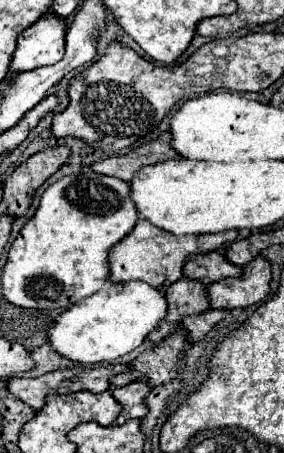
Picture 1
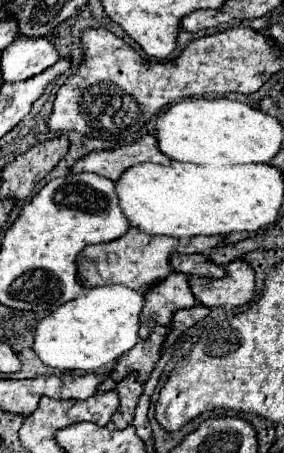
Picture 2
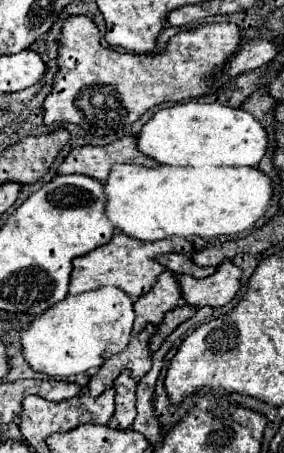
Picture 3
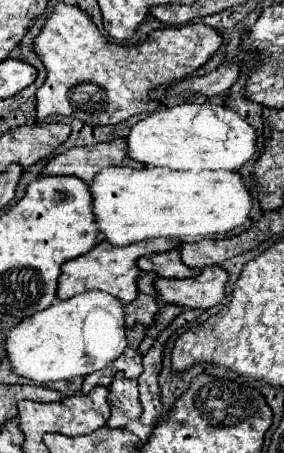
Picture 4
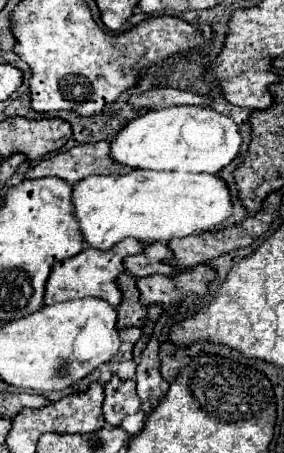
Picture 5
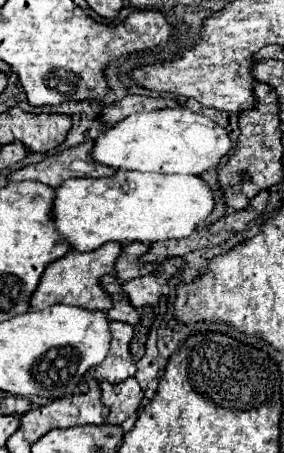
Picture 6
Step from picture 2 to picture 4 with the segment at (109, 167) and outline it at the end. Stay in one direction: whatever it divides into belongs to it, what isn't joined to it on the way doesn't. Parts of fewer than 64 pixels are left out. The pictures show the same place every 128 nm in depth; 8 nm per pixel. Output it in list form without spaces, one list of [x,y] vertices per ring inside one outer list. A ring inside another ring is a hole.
[[[124,138],[96,144],[94,148],[90,148],[90,146],[68,148],[66,152],[62,152],[50,160],[42,168],[42,174],[76,176],[76,178],[84,180],[86,184],[90,184],[92,178],[98,174],[98,170],[106,168],[106,166],[138,168],[138,162],[128,160],[128,156],[126,156],[126,140]]]

